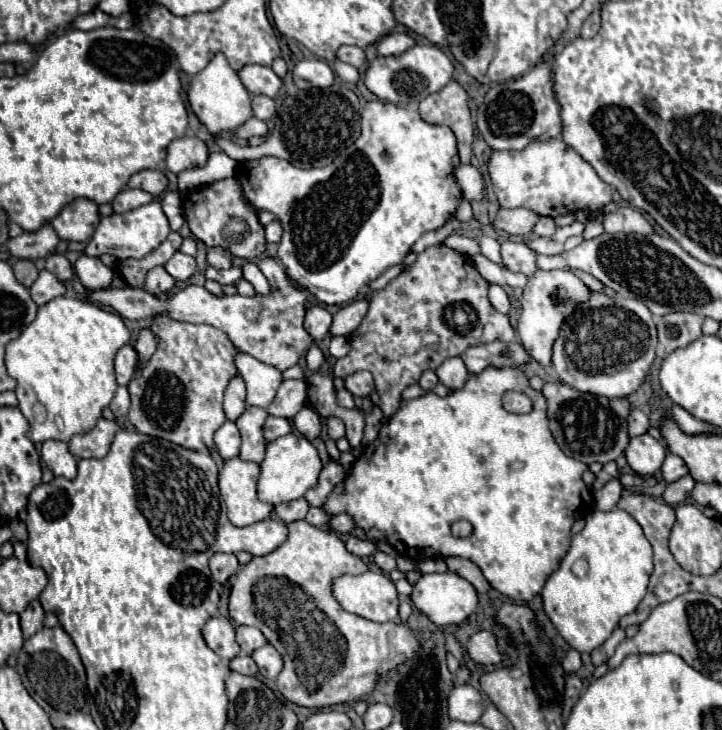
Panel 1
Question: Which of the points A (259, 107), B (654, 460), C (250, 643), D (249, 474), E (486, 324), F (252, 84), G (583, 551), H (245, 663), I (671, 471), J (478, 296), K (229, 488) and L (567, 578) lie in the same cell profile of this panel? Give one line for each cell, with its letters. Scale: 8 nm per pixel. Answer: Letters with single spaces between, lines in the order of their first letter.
A
B
C
D K
E J
F
G L
H
I

